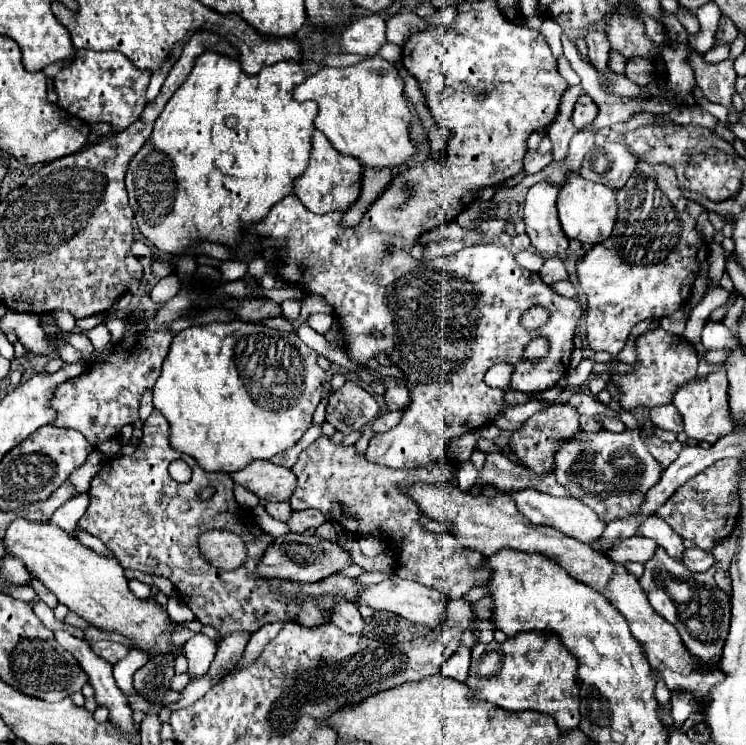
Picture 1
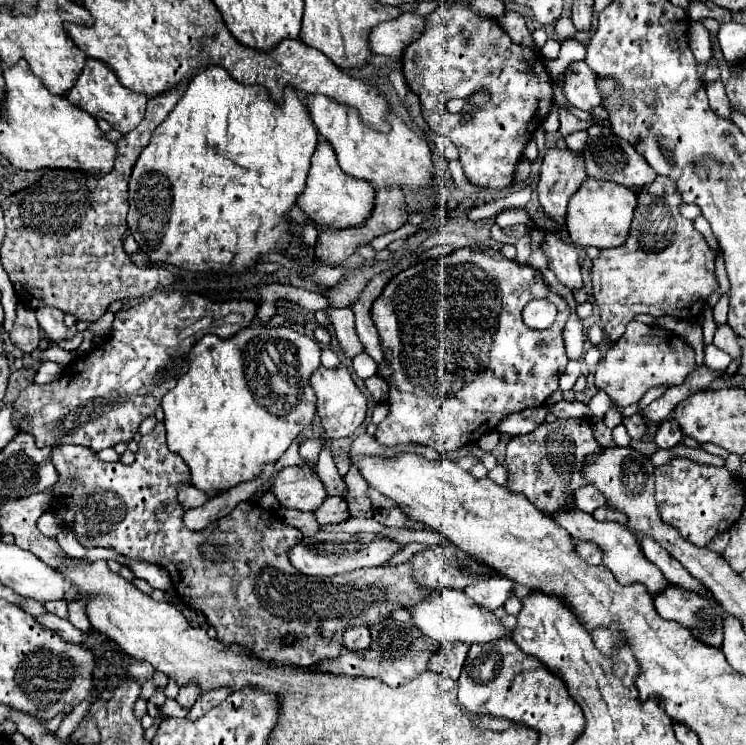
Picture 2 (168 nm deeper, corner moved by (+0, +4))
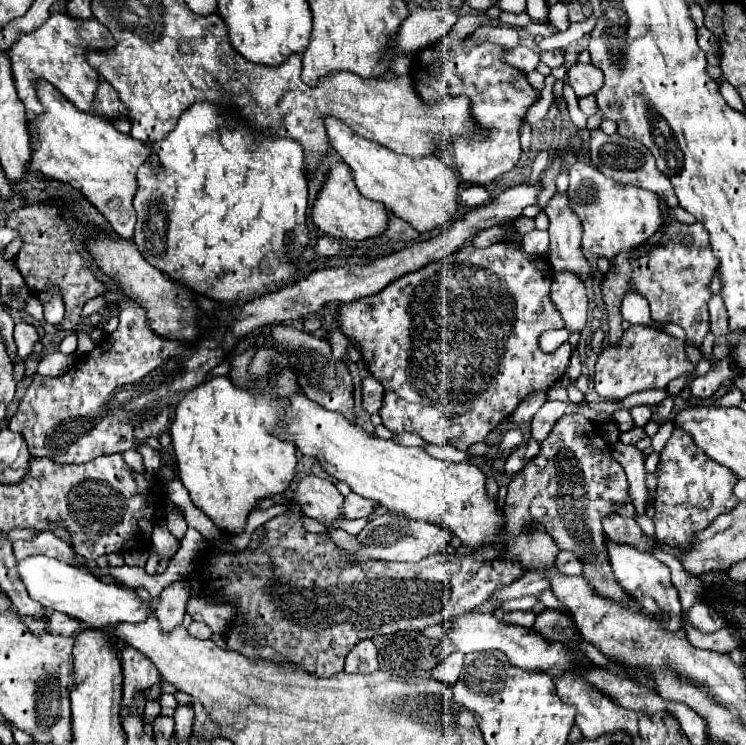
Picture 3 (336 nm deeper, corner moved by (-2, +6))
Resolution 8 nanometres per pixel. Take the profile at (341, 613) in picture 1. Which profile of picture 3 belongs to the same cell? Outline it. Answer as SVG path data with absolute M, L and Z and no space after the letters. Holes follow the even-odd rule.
M362 640L360 644L356 644L352 648L352 652L346 658L346 668L348 674L370 674L374 670L378 670L378 652L376 646L372 644L372 640Z

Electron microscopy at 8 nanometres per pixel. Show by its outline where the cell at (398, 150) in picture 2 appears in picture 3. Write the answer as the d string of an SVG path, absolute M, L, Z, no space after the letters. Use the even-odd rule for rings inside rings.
M326 118L328 138L334 150L342 156L342 160L354 170L354 182L362 196L372 202L380 202L408 222L418 232L432 232L438 226L446 226L454 214L458 212L458 188L460 180L454 170L450 170L438 156L428 158L410 158L402 154L394 154L376 142L364 140L362 136L354 134L344 122L336 118Z

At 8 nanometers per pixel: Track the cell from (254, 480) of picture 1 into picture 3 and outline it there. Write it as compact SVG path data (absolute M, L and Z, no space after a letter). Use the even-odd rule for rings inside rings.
M314 474L304 476L296 488L294 500L302 508L304 516L314 518L324 526L332 526L342 518L344 496L326 478L318 478Z

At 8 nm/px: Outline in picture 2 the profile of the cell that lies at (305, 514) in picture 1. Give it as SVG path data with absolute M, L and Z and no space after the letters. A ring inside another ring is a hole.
M328 496L316 510L314 510L314 516L316 516L316 522L320 524L336 524L336 522L342 522L342 520L348 520L350 514L348 514L348 502L340 496Z

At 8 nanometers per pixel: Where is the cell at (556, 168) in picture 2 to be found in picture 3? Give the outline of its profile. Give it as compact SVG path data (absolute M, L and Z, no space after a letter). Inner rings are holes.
M558 194L554 196L548 206L544 208L550 220L550 266L558 270L568 270L578 274L582 280L590 274L590 264L580 250L582 226L578 216L568 206L568 196Z

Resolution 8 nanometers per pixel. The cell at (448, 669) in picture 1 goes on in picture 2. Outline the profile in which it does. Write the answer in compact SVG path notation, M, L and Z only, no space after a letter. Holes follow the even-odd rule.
M464 642L442 644L440 650L432 656L428 668L434 672L440 672L444 676L450 676L452 680L458 680L466 654L468 654L468 644L464 644Z

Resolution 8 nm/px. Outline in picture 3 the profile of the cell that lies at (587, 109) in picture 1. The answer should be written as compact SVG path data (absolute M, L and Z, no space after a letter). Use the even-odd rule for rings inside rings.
M574 64L566 74L566 82L574 88L576 96L596 94L604 86L604 74L594 64Z

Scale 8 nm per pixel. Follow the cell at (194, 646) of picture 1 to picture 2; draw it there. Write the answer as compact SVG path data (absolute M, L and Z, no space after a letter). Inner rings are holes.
M190 682L190 684L184 684L180 688L180 694L176 696L176 700L186 706L186 708L192 708L192 704L196 702L196 698L200 696L200 688L196 686L196 682Z

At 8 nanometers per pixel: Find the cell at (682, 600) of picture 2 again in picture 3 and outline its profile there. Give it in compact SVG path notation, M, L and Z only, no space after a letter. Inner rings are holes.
M696 602L694 608L690 608L688 612L688 620L702 632L716 632L726 626L726 620L710 606L706 606L706 602Z

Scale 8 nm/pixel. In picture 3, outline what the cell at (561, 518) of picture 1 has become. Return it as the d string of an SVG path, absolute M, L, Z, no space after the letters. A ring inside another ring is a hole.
M610 540L606 542L606 546L610 546L610 562L612 562L612 570L618 578L618 582L634 598L638 598L638 602L644 606L646 614L652 614L660 620L666 616L666 622L662 622L666 626L666 630L678 632L682 628L682 606L680 606L678 590L670 582L670 568L666 564L658 562L652 554L642 554L642 552L634 550L632 546L614 546Z

